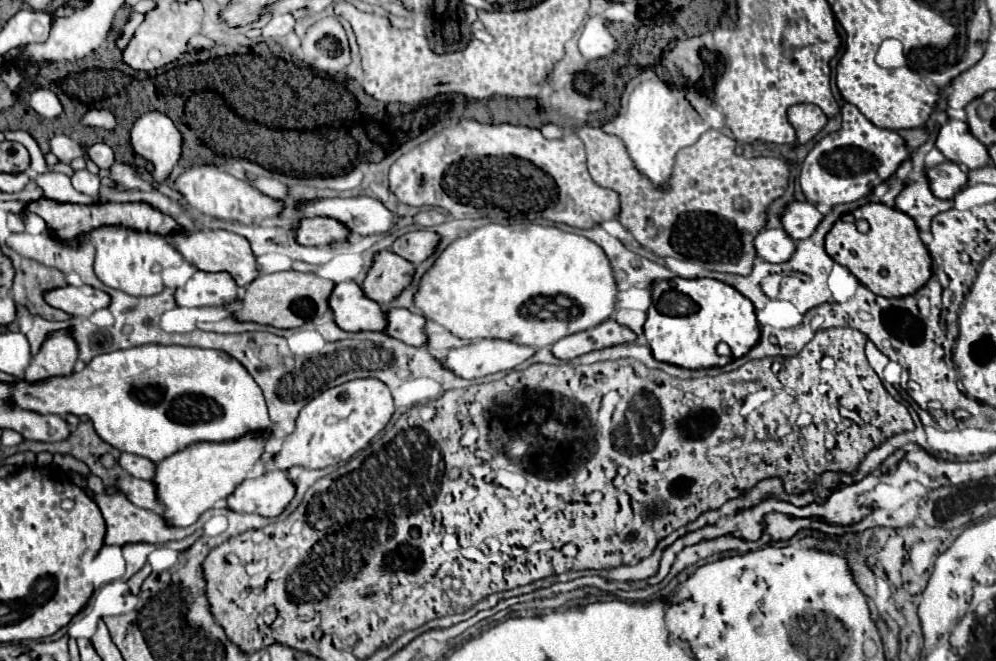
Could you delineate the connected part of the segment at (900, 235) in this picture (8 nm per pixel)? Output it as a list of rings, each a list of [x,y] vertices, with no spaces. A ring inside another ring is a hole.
[[[869,202],[851,212],[853,220],[837,220],[833,228],[825,236],[827,254],[841,266],[845,266],[851,274],[857,276],[861,284],[865,284],[873,294],[885,298],[903,298],[917,292],[931,274],[931,256],[925,244],[919,238],[917,226],[913,220],[891,206]],[[863,218],[869,222],[869,232],[861,234],[855,222]]]

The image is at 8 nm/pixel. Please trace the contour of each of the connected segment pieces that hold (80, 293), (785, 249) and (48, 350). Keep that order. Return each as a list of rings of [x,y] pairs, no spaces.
[[[63,286],[43,292],[43,298],[49,306],[67,312],[69,316],[91,316],[95,310],[109,306],[109,296],[91,286]]]
[[[775,228],[775,230],[761,230],[755,236],[753,246],[755,246],[759,258],[763,258],[767,262],[785,262],[793,254],[795,242],[789,240],[789,236],[785,236],[785,232],[781,232],[781,228]]]
[[[73,330],[49,332],[41,350],[33,356],[29,368],[25,370],[25,380],[43,380],[49,376],[69,376],[73,372],[75,360],[79,356]]]

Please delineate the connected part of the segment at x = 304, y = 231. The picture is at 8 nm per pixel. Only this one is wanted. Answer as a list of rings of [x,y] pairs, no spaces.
[[[303,216],[297,224],[297,244],[303,246],[321,246],[331,242],[345,242],[349,230],[337,220],[329,218],[307,218]]]

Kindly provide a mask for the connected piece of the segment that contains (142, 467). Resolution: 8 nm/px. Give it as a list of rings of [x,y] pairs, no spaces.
[[[123,452],[121,458],[119,458],[119,466],[121,466],[127,474],[131,474],[131,476],[135,476],[135,478],[141,478],[141,480],[151,480],[151,478],[153,478],[153,468],[155,468],[155,464],[153,464],[151,460],[141,458],[141,456],[133,456],[133,454]]]

